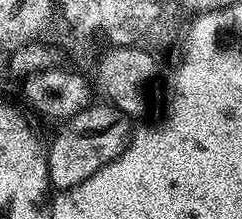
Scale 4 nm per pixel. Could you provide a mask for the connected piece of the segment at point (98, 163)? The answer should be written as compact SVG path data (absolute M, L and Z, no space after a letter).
M93 103L85 111L66 118L63 130L52 139L46 150L47 179L56 190L66 191L85 183L109 160L107 149L111 149L112 158L120 157L123 149L131 139L133 125L127 122L128 114L122 109L115 108L110 103Z

